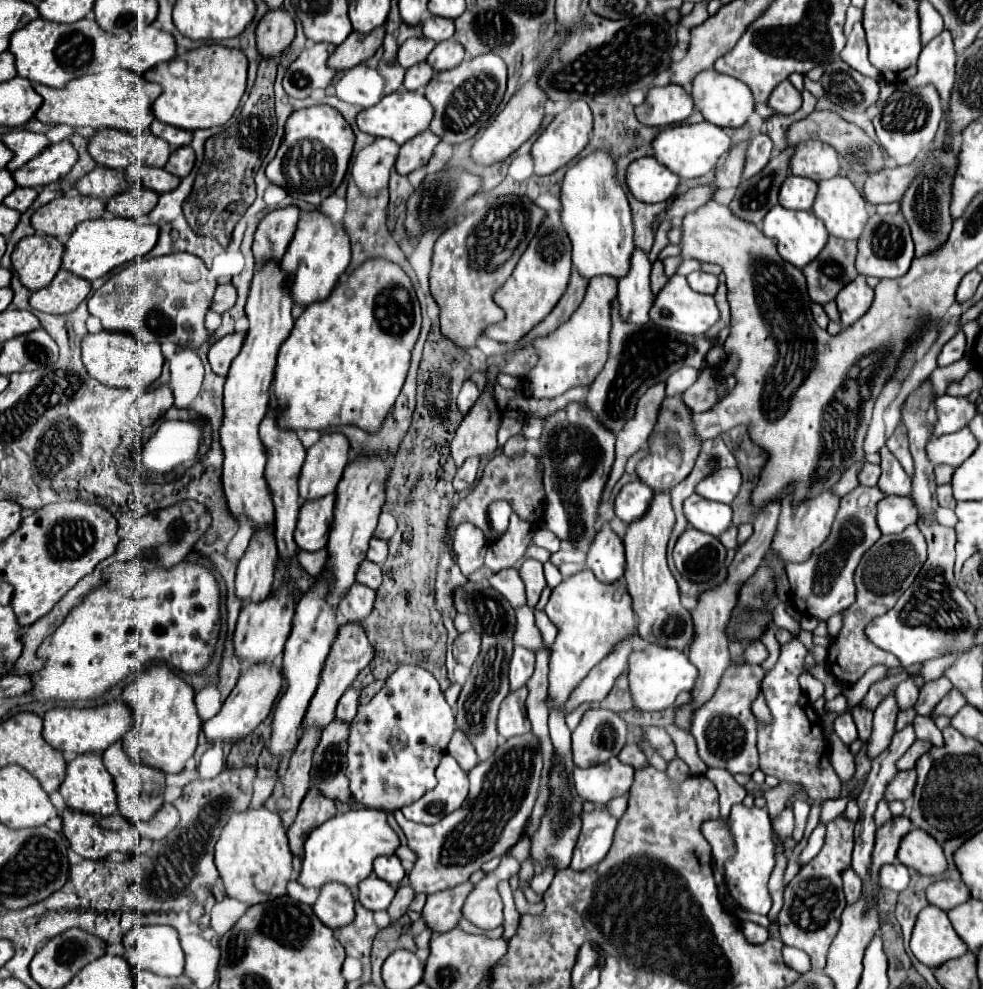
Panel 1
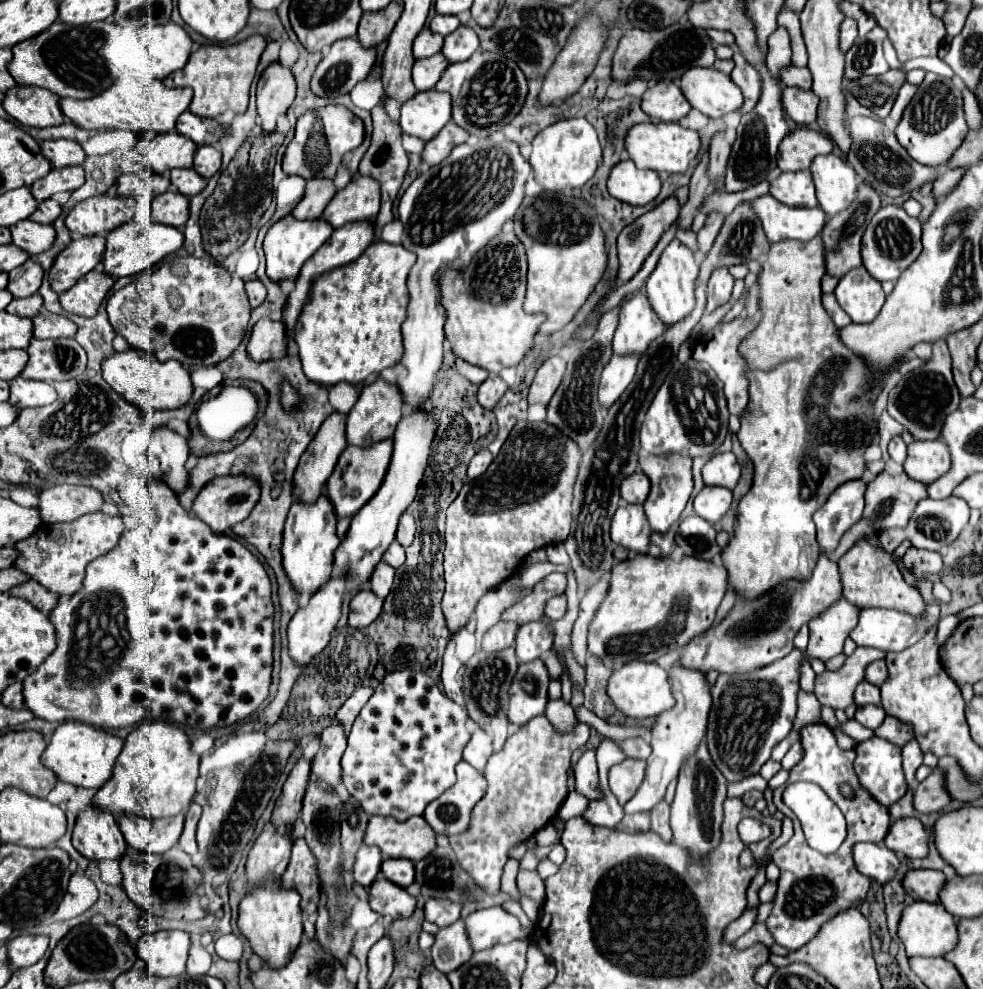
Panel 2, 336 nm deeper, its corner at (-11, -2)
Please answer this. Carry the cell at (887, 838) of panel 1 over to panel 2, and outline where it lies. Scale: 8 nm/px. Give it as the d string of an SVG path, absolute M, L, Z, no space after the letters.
M936 767L914 791L914 807L922 813L942 811L950 799L948 791L944 791L944 771L940 771L940 767Z

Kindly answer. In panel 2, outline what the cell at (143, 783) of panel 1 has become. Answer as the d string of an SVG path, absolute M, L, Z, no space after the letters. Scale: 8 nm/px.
M120 815L118 827L126 843L144 853L164 853L172 849L182 835L184 815L174 815L166 819L146 819Z

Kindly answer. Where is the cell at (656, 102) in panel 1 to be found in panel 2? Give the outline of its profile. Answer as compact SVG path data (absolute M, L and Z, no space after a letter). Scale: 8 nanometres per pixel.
M656 83L642 97L642 111L656 121L678 121L688 115L690 103L674 83Z

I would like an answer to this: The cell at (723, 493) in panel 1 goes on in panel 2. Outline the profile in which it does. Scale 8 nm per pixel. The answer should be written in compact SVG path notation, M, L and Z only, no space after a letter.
M732 451L728 453L716 453L710 457L710 461L702 467L702 477L706 485L720 485L734 489L734 485L740 479L740 465Z

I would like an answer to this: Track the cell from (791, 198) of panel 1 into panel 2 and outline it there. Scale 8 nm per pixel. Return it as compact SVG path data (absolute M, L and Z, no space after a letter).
M810 171L780 173L780 177L770 181L770 195L790 207L818 207Z

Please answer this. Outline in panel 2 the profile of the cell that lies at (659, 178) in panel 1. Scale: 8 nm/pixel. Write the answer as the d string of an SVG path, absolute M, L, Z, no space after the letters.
M630 159L616 163L608 177L608 193L628 205L646 205L654 201L660 187L658 173L638 169Z

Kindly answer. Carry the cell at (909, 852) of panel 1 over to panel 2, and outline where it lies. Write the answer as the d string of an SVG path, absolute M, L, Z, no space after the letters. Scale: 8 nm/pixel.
M902 817L892 821L884 845L908 859L922 859L928 855L928 833L916 817Z

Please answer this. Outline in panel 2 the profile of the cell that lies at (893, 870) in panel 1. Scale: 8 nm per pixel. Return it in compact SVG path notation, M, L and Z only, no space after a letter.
M856 843L856 847L852 847L852 857L854 857L856 869L876 879L878 883L890 881L896 875L896 869L900 865L894 851L874 843Z

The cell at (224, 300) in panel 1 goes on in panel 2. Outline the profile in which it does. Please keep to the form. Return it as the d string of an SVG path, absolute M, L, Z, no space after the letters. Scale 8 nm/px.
M256 279L256 281L248 281L246 283L246 293L248 293L248 299L250 299L250 305L256 309L258 305L264 303L266 299L266 287Z

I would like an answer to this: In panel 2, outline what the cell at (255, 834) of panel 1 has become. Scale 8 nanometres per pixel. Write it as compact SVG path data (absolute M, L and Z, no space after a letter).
M270 879L268 885L250 889L250 893L240 903L238 929L250 941L252 951L268 963L268 967L284 967L288 959L292 959L292 951L302 941L302 911L300 911L300 895L294 889L274 887L280 879Z

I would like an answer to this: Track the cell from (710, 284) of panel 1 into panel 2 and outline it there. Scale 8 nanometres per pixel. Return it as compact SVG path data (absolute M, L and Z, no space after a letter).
M718 267L710 281L708 281L708 305L706 311L712 313L716 307L726 305L732 297L732 287L734 287L734 277L730 275L730 271L726 267Z

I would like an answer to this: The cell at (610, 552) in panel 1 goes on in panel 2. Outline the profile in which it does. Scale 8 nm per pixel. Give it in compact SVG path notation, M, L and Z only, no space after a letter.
M622 505L612 517L612 541L632 553L648 553L650 545L648 517L642 505Z

